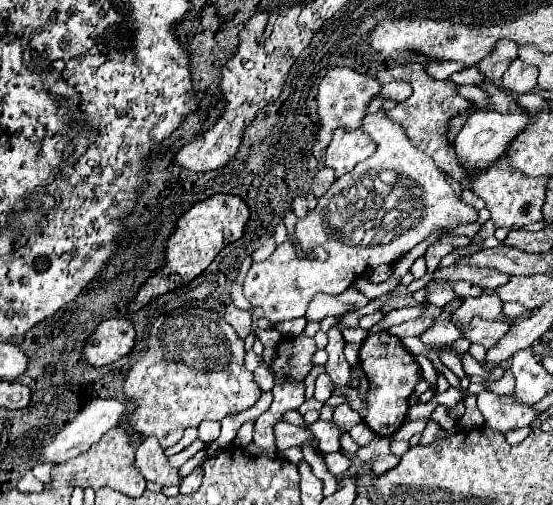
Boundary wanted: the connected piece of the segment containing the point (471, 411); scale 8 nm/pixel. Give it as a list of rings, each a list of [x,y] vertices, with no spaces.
[[[466,394],[466,396],[464,396],[466,412],[464,412],[464,416],[460,418],[464,430],[468,430],[468,428],[480,428],[480,426],[484,424],[484,418],[482,418],[478,406],[476,406],[476,398],[478,398],[476,394]]]

